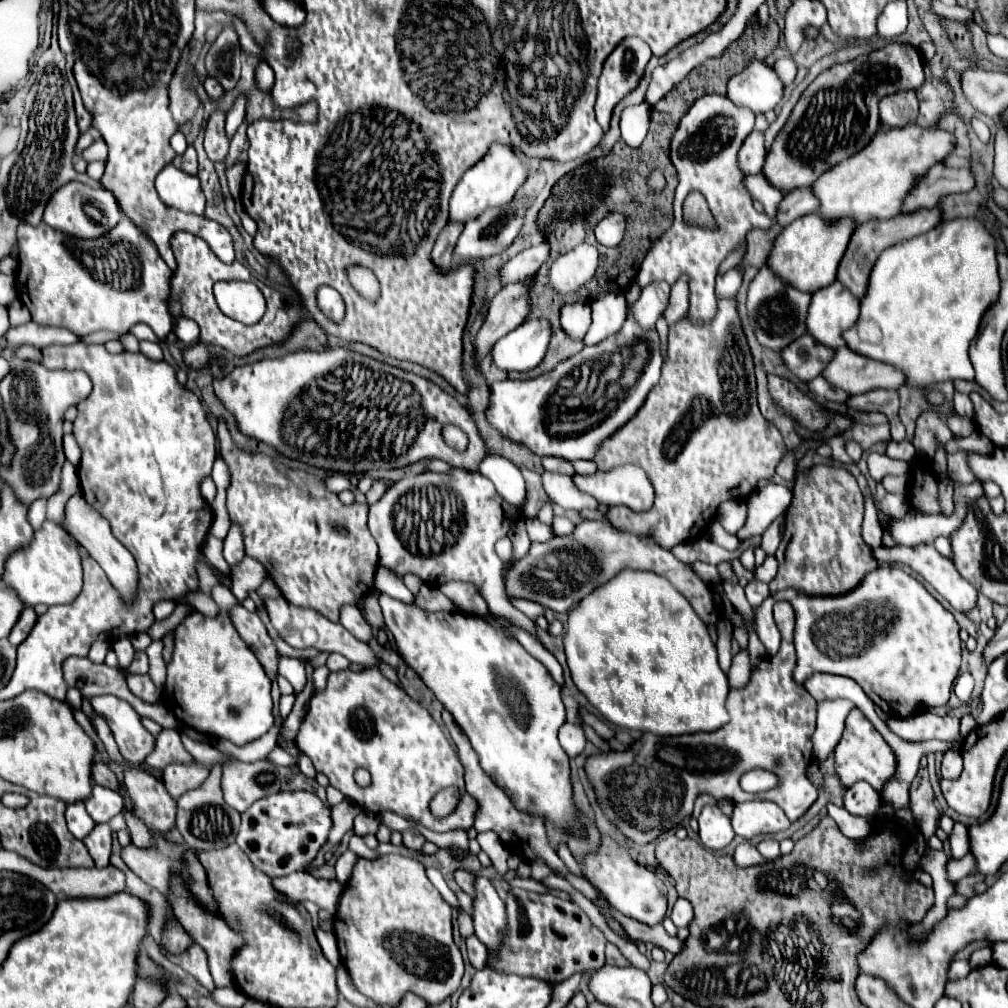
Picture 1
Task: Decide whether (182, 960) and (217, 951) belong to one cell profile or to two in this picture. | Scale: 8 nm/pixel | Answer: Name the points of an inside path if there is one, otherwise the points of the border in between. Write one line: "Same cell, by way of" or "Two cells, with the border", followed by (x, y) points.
Two cells, with the border (196, 944), (200, 945), (208, 955), (208, 964), (210, 965), (210, 972), (217, 987)

